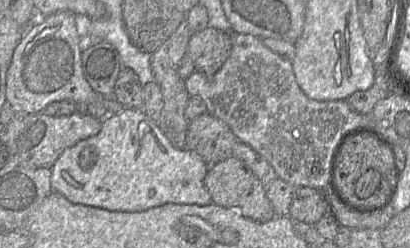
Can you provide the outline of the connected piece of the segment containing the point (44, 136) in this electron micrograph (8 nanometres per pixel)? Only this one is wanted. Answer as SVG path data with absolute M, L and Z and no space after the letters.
M43 112L28 114L26 123L17 138L19 166L25 168L52 168L63 151L77 142L97 135L102 122L88 114L50 116Z

